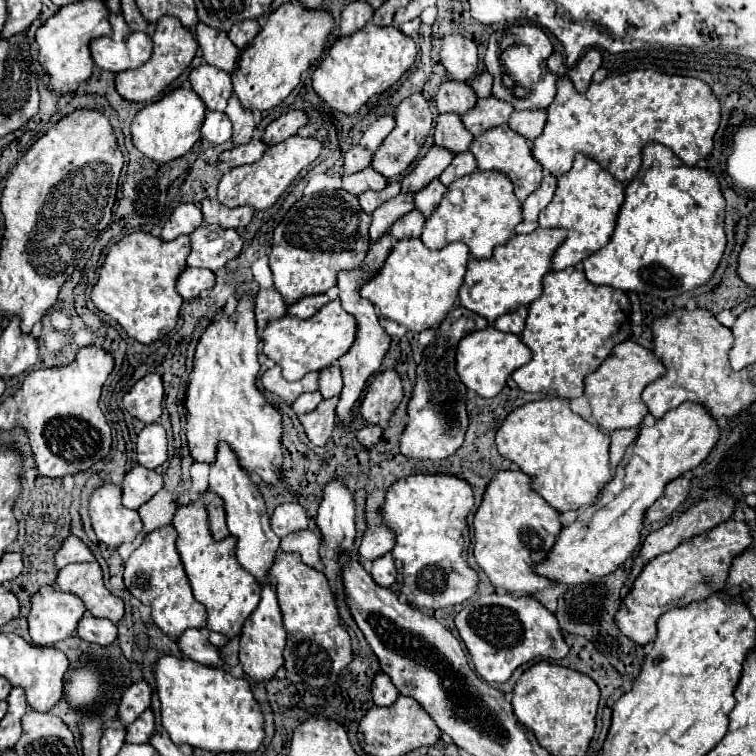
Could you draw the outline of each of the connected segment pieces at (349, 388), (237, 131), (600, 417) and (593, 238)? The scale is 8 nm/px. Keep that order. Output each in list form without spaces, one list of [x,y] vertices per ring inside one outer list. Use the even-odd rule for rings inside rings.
[[[386,233],[382,239],[378,239],[378,243],[372,243],[364,261],[360,263],[358,269],[352,269],[352,271],[342,271],[338,275],[338,289],[340,289],[340,301],[342,301],[342,307],[356,317],[356,323],[358,323],[358,339],[354,343],[354,347],[340,359],[340,367],[342,367],[342,377],[344,377],[344,389],[340,393],[340,401],[338,401],[338,407],[336,407],[336,413],[338,413],[338,427],[350,427],[352,421],[354,421],[354,415],[352,415],[352,407],[354,403],[360,399],[364,387],[366,387],[366,381],[370,375],[374,375],[380,365],[382,365],[382,359],[390,347],[390,335],[382,329],[380,321],[378,321],[378,315],[374,311],[374,305],[366,299],[360,297],[360,287],[372,277],[376,275],[384,261],[388,259],[390,251],[392,251],[392,245],[394,245],[394,239]]]
[[[232,95],[228,99],[228,107],[224,111],[232,125],[234,125],[234,135],[232,135],[232,143],[234,145],[242,145],[242,143],[248,143],[252,137],[254,137],[254,131],[256,131],[256,123],[254,123],[254,115],[250,109],[244,109],[240,99],[236,95]]]
[[[632,339],[618,343],[612,349],[612,353],[606,357],[606,361],[594,373],[590,373],[590,377],[586,375],[586,379],[584,379],[584,385],[586,385],[584,397],[590,403],[590,411],[592,411],[594,421],[602,429],[608,429],[608,431],[638,429],[642,425],[644,417],[648,415],[648,407],[642,403],[640,395],[646,385],[650,385],[652,381],[656,381],[664,373],[666,373],[666,367],[654,355],[652,349],[646,349]]]
[[[584,153],[576,155],[572,169],[558,177],[556,195],[540,215],[540,227],[568,229],[566,241],[554,253],[552,269],[558,271],[558,269],[574,267],[592,253],[596,253],[598,249],[602,249],[614,233],[616,217],[622,203],[624,203],[624,185],[588,155]]]

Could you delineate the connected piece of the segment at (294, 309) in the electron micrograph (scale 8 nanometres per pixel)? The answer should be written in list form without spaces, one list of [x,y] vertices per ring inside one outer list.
[[[310,295],[310,297],[302,297],[300,301],[292,303],[288,307],[288,315],[290,317],[298,317],[298,319],[308,319],[312,317],[320,307],[324,307],[328,303],[328,295]]]

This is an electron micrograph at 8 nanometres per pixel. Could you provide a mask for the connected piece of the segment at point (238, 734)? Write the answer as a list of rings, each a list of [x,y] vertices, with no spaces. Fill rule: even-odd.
[[[166,655],[158,659],[156,667],[156,689],[162,705],[162,727],[168,731],[170,739],[176,745],[188,743],[190,747],[198,747],[214,753],[254,753],[264,741],[264,713],[256,703],[250,685],[246,679],[234,679],[222,667],[206,667],[190,659],[178,659]]]

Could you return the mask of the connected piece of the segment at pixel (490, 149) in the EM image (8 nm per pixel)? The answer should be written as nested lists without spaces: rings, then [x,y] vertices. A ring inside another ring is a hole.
[[[496,127],[494,131],[486,131],[486,135],[474,137],[470,151],[476,157],[480,171],[498,171],[508,175],[508,179],[516,187],[516,197],[520,203],[524,203],[526,197],[538,189],[544,177],[544,167],[534,159],[530,143],[526,143],[526,139],[522,139],[518,133],[510,131],[510,127]]]

